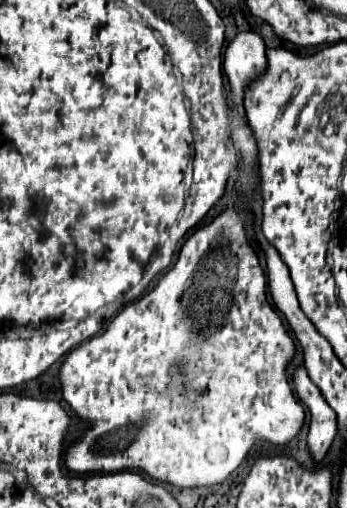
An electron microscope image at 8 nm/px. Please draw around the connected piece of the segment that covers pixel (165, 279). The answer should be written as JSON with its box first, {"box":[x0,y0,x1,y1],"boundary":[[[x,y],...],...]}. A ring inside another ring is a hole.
{"box":[61,208,305,488],"boundary":[[[227,208],[227,210],[225,210],[225,212],[221,212],[221,214],[219,214],[219,216],[217,216],[217,217],[216,217],[216,218],[215,218],[215,220],[213,220],[213,222],[211,222],[211,224],[209,224],[209,226],[207,226],[207,228],[203,228],[203,230],[195,230],[195,232],[193,232],[193,234],[191,234],[191,236],[189,236],[189,238],[187,238],[187,242],[185,242],[185,244],[183,244],[183,246],[181,246],[181,250],[179,250],[179,258],[177,258],[177,262],[175,262],[175,264],[173,264],[173,266],[171,266],[171,270],[169,270],[169,272],[167,272],[167,274],[165,274],[165,276],[161,276],[161,280],[159,280],[159,282],[157,282],[157,286],[155,286],[155,288],[153,288],[153,290],[149,290],[149,292],[147,292],[147,294],[143,294],[143,296],[141,296],[141,298],[139,298],[139,300],[135,300],[135,302],[131,302],[131,304],[127,304],[127,306],[125,306],[125,308],[123,308],[123,310],[121,310],[121,312],[119,312],[119,314],[117,314],[117,316],[115,316],[115,318],[113,318],[113,320],[111,320],[111,324],[109,324],[109,326],[107,326],[107,328],[105,328],[105,332],[103,332],[103,334],[97,334],[97,336],[95,336],[95,338],[89,338],[89,340],[85,340],[85,342],[81,342],[81,344],[79,344],[79,346],[77,346],[77,348],[75,348],[75,350],[73,350],[73,352],[71,352],[71,354],[69,354],[69,356],[67,356],[67,360],[65,360],[65,364],[63,364],[63,366],[61,366],[61,388],[63,388],[63,398],[65,398],[65,400],[67,400],[67,402],[69,402],[69,406],[71,406],[71,408],[73,408],[73,410],[75,410],[75,412],[77,412],[77,414],[79,414],[79,416],[81,416],[81,418],[83,418],[83,420],[85,420],[85,422],[87,422],[87,428],[85,428],[85,430],[83,430],[83,436],[81,436],[81,440],[79,440],[79,442],[77,442],[77,444],[73,444],[73,446],[71,446],[71,448],[69,448],[69,450],[67,450],[67,458],[65,458],[65,464],[67,464],[67,468],[69,468],[69,470],[71,470],[71,472],[79,472],[79,474],[87,474],[87,472],[119,472],[119,470],[145,470],[145,472],[147,472],[147,474],[149,474],[149,476],[151,476],[151,478],[155,478],[155,480],[161,480],[161,482],[169,482],[169,484],[175,484],[175,486],[179,486],[179,488],[195,488],[195,486],[213,486],[213,484],[219,484],[219,482],[223,482],[223,480],[225,480],[225,478],[227,478],[227,476],[229,476],[229,474],[231,474],[231,472],[235,472],[235,468],[237,468],[237,466],[239,466],[239,464],[241,464],[241,462],[243,462],[243,460],[245,460],[245,456],[247,456],[247,452],[249,452],[249,450],[251,450],[251,446],[253,446],[253,444],[255,444],[255,442],[257,442],[257,440],[267,440],[267,442],[273,442],[273,444],[287,444],[287,442],[289,442],[289,440],[291,440],[291,438],[293,438],[293,436],[295,436],[295,434],[297,434],[297,432],[299,432],[299,430],[301,430],[301,426],[303,426],[303,418],[305,418],[305,412],[303,412],[303,406],[301,406],[301,404],[299,404],[299,400],[297,400],[297,398],[295,398],[295,394],[293,394],[293,390],[291,390],[291,388],[289,388],[289,380],[287,380],[287,372],[285,372],[285,368],[287,368],[287,364],[289,364],[289,362],[291,362],[291,358],[293,358],[293,354],[295,354],[295,346],[293,346],[293,340],[291,340],[291,336],[289,336],[289,334],[287,334],[287,330],[285,330],[285,326],[283,326],[283,322],[281,322],[281,318],[279,318],[279,316],[277,316],[277,312],[275,312],[275,310],[273,310],[273,308],[271,308],[271,304],[269,304],[269,302],[267,302],[267,278],[265,278],[265,272],[263,272],[263,268],[261,268],[261,262],[259,262],[259,256],[257,256],[257,254],[255,254],[255,250],[253,250],[253,248],[251,248],[251,244],[249,244],[249,240],[247,240],[247,230],[245,230],[245,218],[247,218],[247,216],[245,216],[245,210],[243,210],[243,208]],[[193,380],[195,380],[195,382],[205,382],[205,384],[207,384],[207,386],[205,386],[205,390],[201,390],[201,392],[195,392],[195,390],[191,390],[191,382],[193,382]]]}

